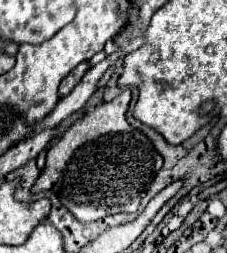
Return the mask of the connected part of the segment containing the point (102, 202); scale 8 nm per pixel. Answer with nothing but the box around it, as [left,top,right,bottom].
[32,90,162,222]

